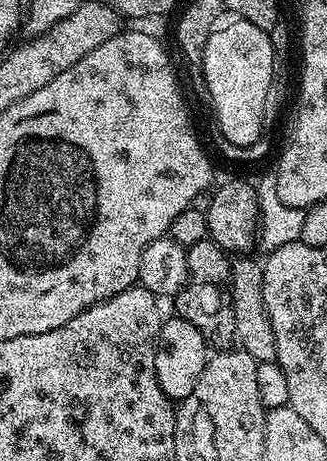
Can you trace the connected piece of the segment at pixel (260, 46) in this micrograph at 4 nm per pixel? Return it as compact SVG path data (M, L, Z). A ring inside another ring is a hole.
M229 19L225 26L214 28L205 41L205 53L201 56L200 72L205 72L205 89L209 92L209 101L213 104L213 113L217 116L220 136L239 148L247 148L262 140L261 128L265 125L265 104L269 101L269 92L273 89L273 56L275 50L269 33L255 27L255 23L240 19Z

